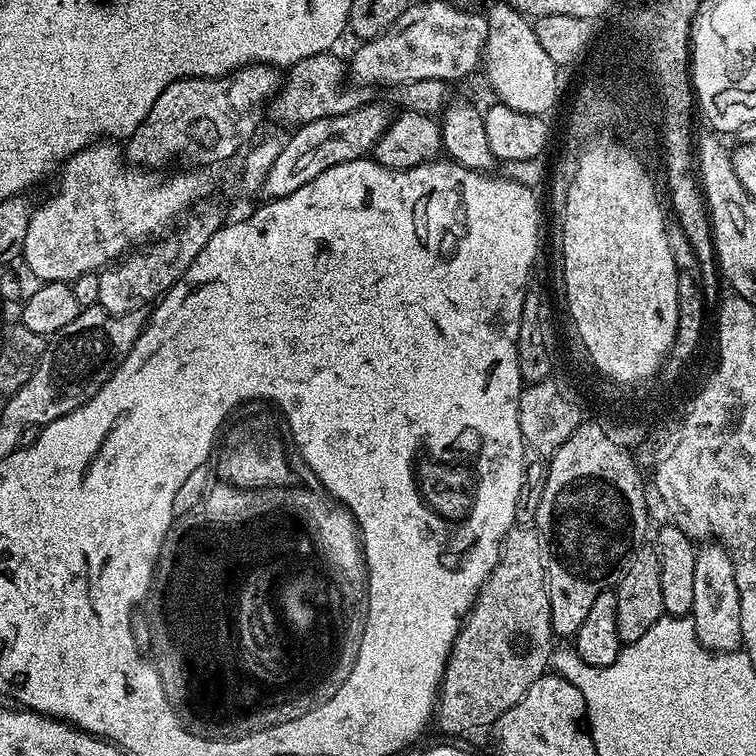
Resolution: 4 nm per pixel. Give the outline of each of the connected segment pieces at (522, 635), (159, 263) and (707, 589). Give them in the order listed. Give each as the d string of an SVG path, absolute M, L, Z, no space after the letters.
M515 525L504 536L500 546L500 557L494 566L494 570L488 575L488 580L480 587L479 594L476 595L476 602L472 606L472 611L464 617L460 633L456 635L456 641L452 643L452 653L448 655L448 664L444 667L444 678L440 682L434 703L434 720L440 723L440 728L444 732L453 732L454 735L460 736L463 732L476 732L479 728L491 729L495 725L496 719L510 706L514 706L538 682L538 678L549 671L552 663L552 654L554 651L554 637L552 635L552 623L550 622L550 594L548 593L548 565L546 563L546 552L543 547L543 540L539 532L533 527Z
M208 230L205 232L175 232L149 243L143 250L136 250L125 255L115 266L103 269L99 273L100 281L98 282L99 307L105 308L111 316L127 316L141 307L140 300L153 299L152 301L155 301L169 288L172 288L174 282L178 282L178 278L182 278L182 274L186 274L190 262L194 262L194 258L198 258L198 254L212 237L212 232Z
M708 542L696 553L694 562L694 602L690 613L698 642L712 652L734 652L743 645L742 602L730 554L719 543Z

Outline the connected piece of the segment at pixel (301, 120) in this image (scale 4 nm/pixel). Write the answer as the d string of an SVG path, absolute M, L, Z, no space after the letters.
M331 51L314 54L310 58L302 58L302 62L287 69L280 91L266 105L266 116L269 121L272 119L276 124L292 124L291 126L309 124L318 118L353 112L355 108L360 108L373 99L371 87L344 88L345 61L343 64L338 57L332 55L336 54Z

